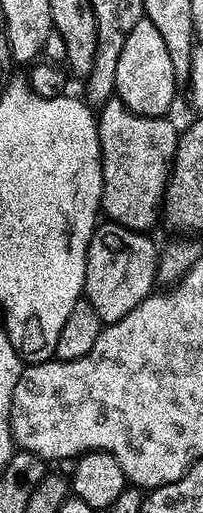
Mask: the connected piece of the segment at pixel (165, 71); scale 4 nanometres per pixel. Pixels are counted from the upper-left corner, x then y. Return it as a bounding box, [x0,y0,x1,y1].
[115,17,179,117]

